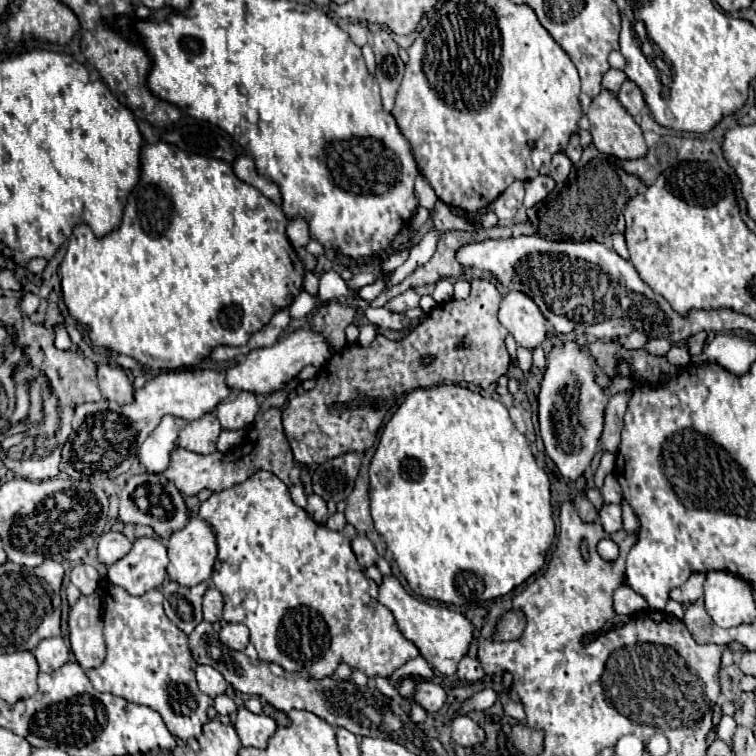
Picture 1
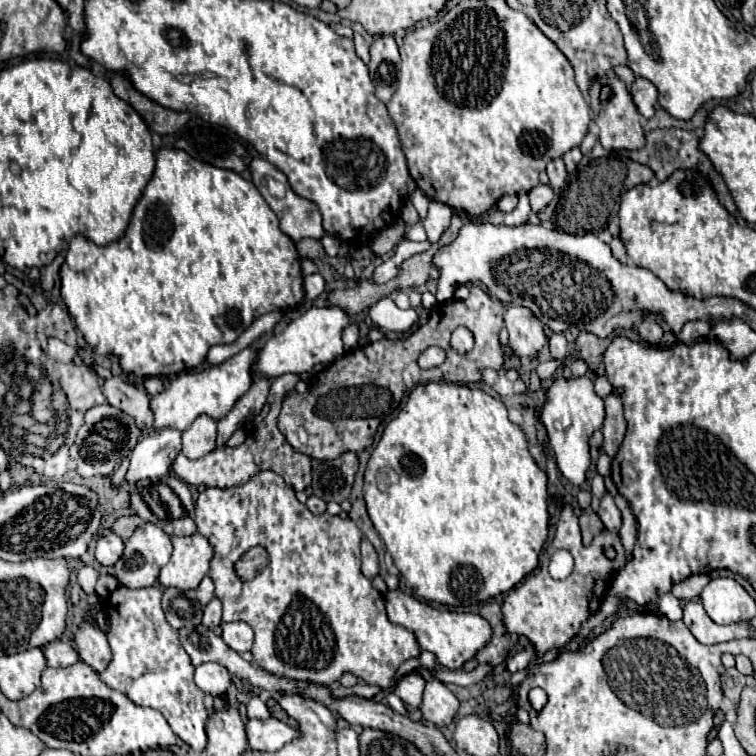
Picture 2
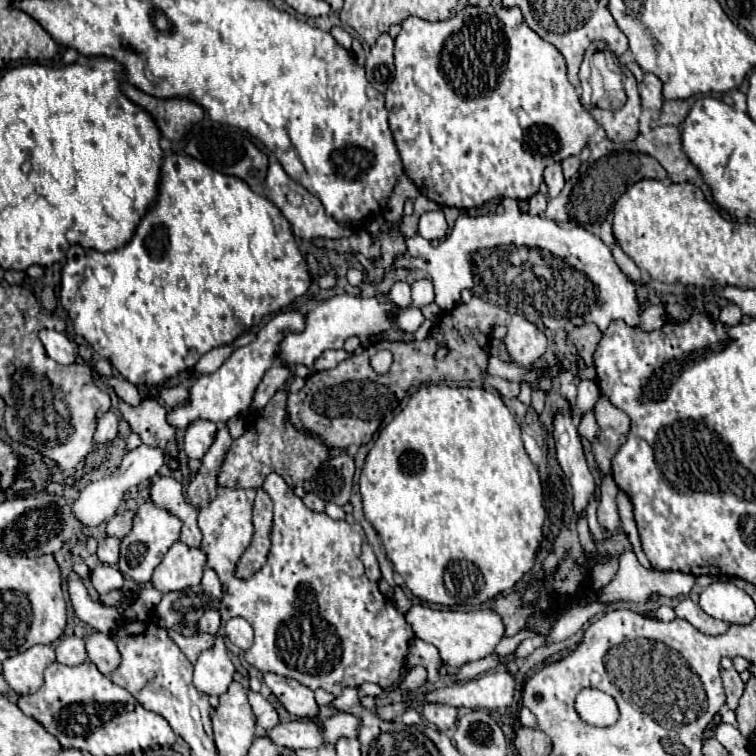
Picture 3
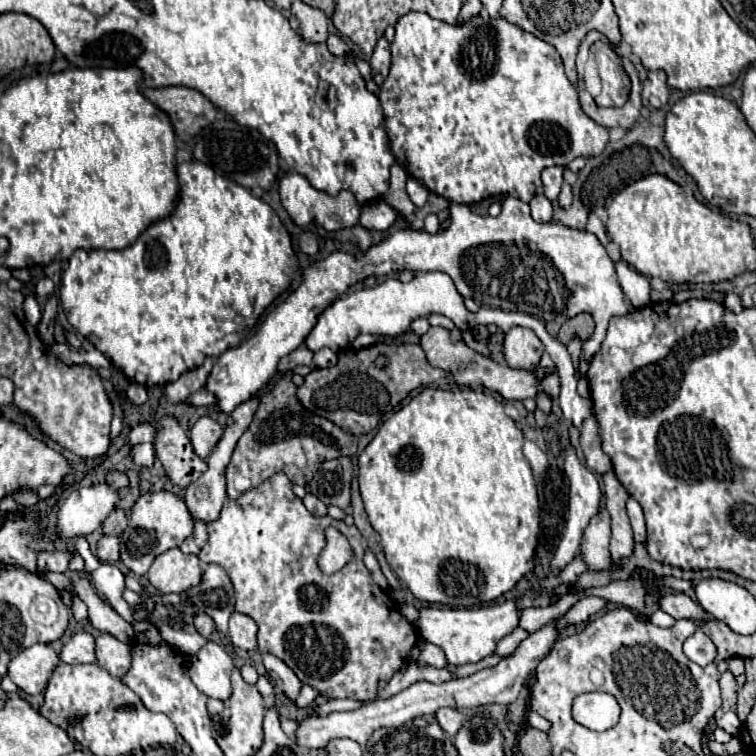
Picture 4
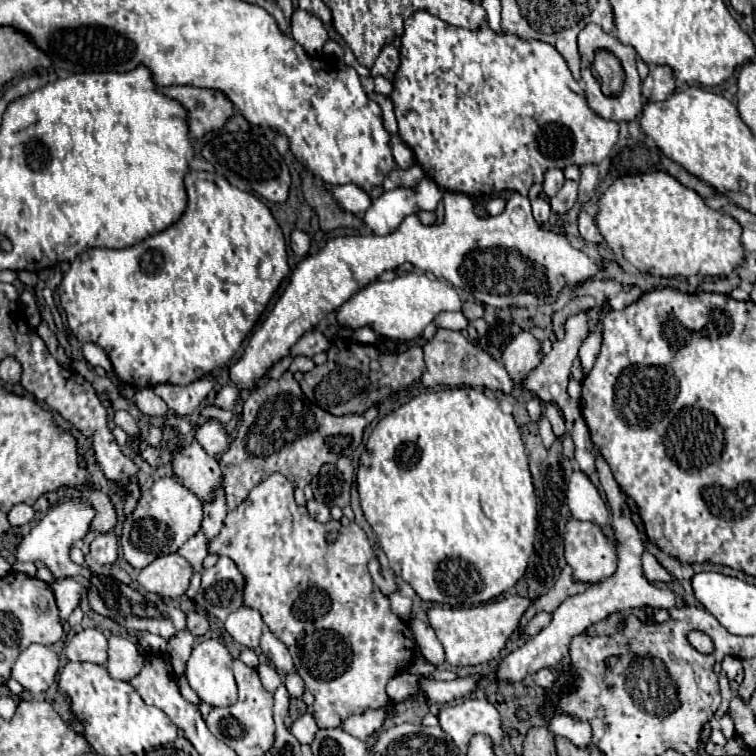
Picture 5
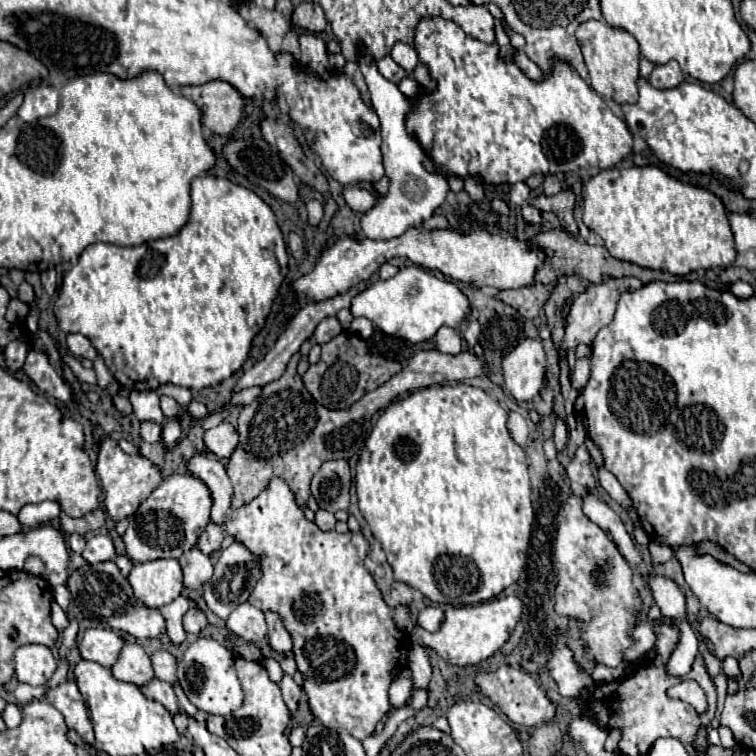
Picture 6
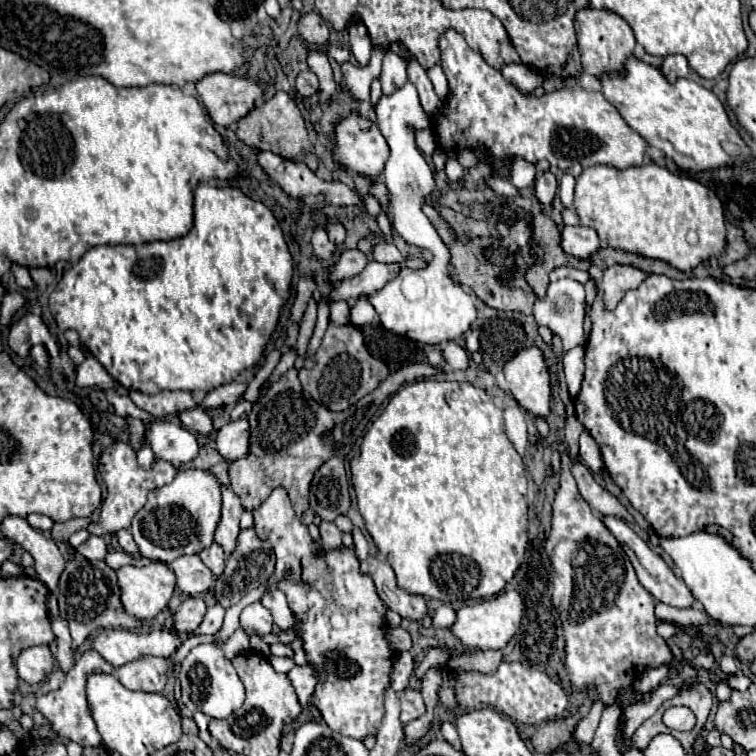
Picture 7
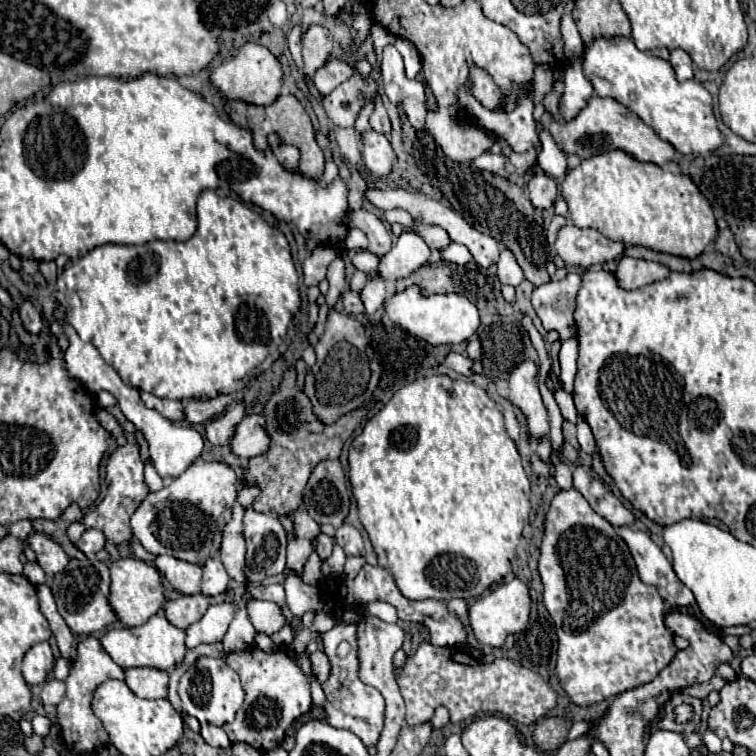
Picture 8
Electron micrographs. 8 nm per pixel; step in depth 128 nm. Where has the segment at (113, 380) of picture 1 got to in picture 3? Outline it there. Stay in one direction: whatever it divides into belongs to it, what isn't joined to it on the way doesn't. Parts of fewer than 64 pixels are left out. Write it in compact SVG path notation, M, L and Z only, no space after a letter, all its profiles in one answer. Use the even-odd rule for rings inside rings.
M116 398L116 402L122 418L130 424L132 432L136 432L148 446L162 446L162 450L166 450L166 454L172 458L170 466L176 468L176 430L166 422L166 408L160 406L154 398L144 398L138 406L130 406L120 398Z

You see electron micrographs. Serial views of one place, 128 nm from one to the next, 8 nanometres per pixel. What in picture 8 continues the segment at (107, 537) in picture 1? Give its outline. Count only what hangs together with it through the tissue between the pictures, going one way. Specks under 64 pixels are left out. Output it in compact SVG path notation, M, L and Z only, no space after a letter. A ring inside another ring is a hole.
M90 528L90 530L86 530L86 532L82 534L82 538L76 542L76 548L82 550L86 556L92 556L92 554L96 554L96 552L100 552L100 550L104 548L104 542L106 542L104 534L102 534L100 530Z

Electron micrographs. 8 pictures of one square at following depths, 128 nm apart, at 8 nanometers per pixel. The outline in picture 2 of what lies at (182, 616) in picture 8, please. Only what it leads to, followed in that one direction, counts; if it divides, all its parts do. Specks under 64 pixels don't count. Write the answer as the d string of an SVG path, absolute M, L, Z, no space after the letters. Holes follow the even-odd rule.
M212 598L208 602L208 606L204 608L204 618L202 618L202 624L208 626L208 628L214 628L218 626L222 620L222 604L218 598Z

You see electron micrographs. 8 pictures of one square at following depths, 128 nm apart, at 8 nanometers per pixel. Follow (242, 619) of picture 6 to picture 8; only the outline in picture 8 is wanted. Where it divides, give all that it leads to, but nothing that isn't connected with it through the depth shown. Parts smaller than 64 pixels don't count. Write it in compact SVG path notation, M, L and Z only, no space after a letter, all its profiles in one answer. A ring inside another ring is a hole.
M252 600L246 606L246 610L248 610L248 618L252 626L256 628L256 632L264 632L270 636L284 626L284 614L282 610L278 610L278 606L274 606L274 602Z

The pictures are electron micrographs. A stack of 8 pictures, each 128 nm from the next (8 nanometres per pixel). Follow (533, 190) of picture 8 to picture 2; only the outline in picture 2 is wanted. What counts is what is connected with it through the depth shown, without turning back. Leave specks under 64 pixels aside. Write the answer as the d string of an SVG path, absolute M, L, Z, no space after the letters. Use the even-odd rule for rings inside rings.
M562 158L550 160L548 166L546 166L546 172L548 172L548 176L550 176L550 186L554 188L554 192L558 192L558 190L564 186L566 176L568 176L566 166L564 166L564 160L562 160Z

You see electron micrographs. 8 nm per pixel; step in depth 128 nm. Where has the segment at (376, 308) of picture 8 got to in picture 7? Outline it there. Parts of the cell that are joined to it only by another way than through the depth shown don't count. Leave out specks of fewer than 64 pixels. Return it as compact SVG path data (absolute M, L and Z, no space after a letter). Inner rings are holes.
M362 296L356 306L350 312L350 324L356 328L362 328L366 325L380 325L376 310L366 302L366 296Z

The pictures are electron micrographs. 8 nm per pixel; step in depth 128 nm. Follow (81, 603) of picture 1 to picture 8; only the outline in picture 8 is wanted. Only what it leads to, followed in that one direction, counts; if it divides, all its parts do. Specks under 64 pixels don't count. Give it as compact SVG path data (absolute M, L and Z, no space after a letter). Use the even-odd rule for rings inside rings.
M126 668L124 682L140 698L166 698L168 672L158 668Z

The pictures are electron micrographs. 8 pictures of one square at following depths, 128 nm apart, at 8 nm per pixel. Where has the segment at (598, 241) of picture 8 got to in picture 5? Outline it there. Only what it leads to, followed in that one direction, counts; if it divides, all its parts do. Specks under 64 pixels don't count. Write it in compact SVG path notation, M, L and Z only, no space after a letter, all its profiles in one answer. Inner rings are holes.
M566 180L562 190L556 196L556 202L550 202L552 212L566 214L576 204L576 192L578 192L578 184L574 180Z

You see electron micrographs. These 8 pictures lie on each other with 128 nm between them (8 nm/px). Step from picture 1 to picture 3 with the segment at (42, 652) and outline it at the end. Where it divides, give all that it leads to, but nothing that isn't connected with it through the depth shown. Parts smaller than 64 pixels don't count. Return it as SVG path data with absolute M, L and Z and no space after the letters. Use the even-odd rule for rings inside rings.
M68 636L62 638L54 644L54 652L56 652L56 662L66 664L66 666L76 666L86 662L86 648L84 648L84 640L78 636Z

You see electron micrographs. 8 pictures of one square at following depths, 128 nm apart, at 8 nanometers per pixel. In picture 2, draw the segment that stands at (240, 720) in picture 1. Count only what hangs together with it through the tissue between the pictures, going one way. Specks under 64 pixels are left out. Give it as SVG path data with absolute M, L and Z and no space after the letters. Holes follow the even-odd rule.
M248 718L246 720L246 736L248 736L248 746L252 750L268 750L274 752L288 744L298 732L290 728L288 724L280 722L278 718L268 718L268 720L256 720Z

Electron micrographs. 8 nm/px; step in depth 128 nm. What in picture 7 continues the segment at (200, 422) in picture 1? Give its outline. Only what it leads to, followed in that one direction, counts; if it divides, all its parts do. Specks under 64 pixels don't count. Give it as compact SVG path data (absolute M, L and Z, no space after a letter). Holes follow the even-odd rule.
M240 418L216 430L216 450L230 462L244 458L248 450L248 438L248 422L246 418Z

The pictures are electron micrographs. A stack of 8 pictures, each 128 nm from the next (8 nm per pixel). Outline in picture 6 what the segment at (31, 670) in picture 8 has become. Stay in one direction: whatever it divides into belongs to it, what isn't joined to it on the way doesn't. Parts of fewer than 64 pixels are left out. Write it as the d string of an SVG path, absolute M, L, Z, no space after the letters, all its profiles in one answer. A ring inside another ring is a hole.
M26 644L16 650L18 682L26 682L30 686L42 686L52 678L56 666L58 664L56 664L50 648L46 648L46 646Z

